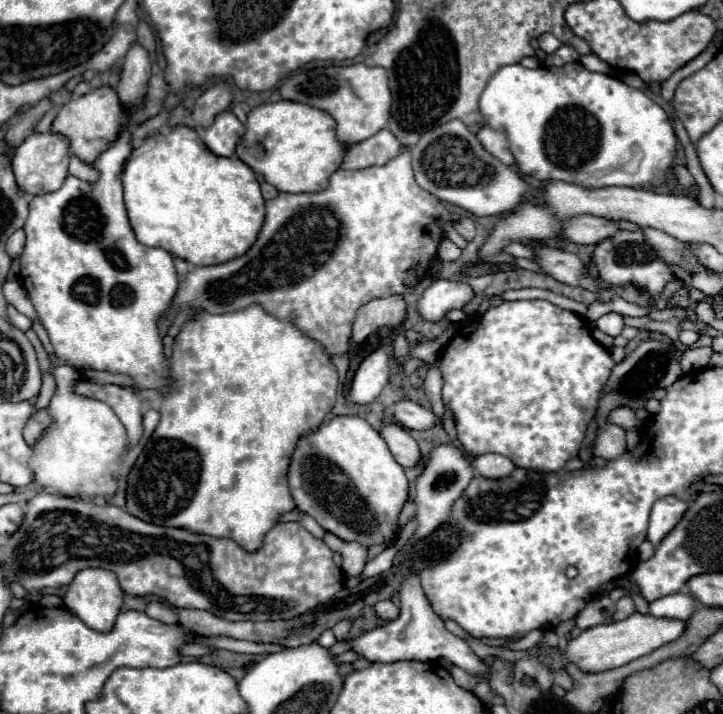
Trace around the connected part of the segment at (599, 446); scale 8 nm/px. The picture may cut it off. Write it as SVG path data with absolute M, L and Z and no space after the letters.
M610 423L596 435L592 451L594 451L594 455L598 455L606 461L620 457L626 451L626 431L622 427L616 427Z

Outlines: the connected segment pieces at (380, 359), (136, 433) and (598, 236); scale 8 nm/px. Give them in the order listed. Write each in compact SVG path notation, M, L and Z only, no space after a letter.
M380 347L372 351L358 367L352 389L350 389L350 401L368 405L372 403L390 377L390 357L386 353L386 347Z
M80 379L76 383L76 393L104 401L112 407L112 411L118 415L122 425L128 431L130 445L134 445L142 437L142 401L138 393L134 393L134 387L120 387L120 385L96 385L86 379Z
M576 215L572 219L564 219L564 239L574 243L600 243L606 237L612 237L618 231L618 227L608 221L594 215Z

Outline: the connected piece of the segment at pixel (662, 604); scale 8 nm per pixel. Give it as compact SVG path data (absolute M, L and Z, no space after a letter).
M672 593L672 595L666 595L666 597L656 599L650 605L650 613L654 617L670 617L670 619L688 621L692 617L692 613L694 613L692 603L694 603L694 599L690 595Z

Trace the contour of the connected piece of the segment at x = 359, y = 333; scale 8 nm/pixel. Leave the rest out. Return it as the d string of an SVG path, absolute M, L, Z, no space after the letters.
M388 295L380 299L370 299L356 313L356 319L352 325L352 341L360 345L380 327L400 325L404 319L404 307L406 307L404 295Z

